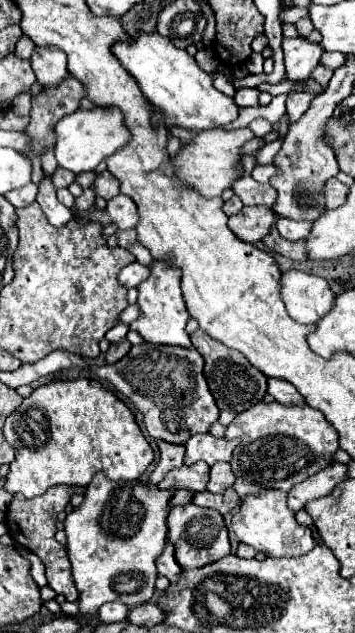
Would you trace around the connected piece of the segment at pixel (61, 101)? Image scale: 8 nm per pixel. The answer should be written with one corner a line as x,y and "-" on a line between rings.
69,76
69,78
63,80
59,86
51,88
51,90
41,90
41,92
33,98
31,122
29,122
29,126
27,126
25,132
27,132
27,136
31,138
31,142
33,142
33,152
35,152
37,156
41,156
43,148
49,148
49,146
55,144
55,124
57,124
63,116
75,112
75,110
79,108
79,100
81,100
83,96
85,96
85,94
83,94
83,84
81,84
77,78
71,78
71,76

